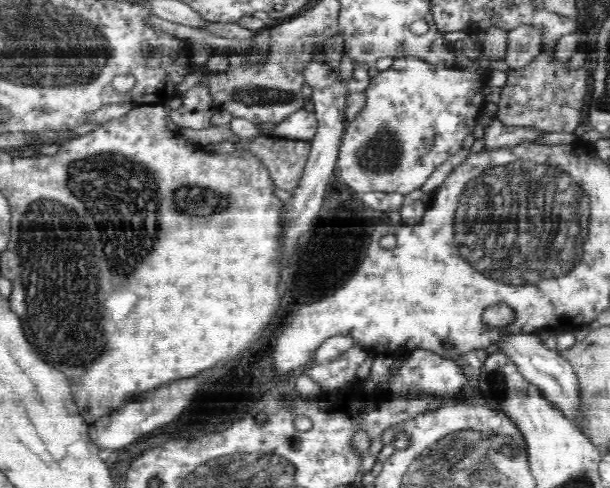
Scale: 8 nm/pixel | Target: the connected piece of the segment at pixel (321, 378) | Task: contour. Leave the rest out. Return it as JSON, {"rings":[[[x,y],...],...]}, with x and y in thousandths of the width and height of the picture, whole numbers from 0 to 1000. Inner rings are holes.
{"rings":[[[582,707],[543,738],[523,746],[510,744],[508,756],[500,760],[525,791],[556,795],[584,768],[584,756],[600,732],[600,717]]]}

